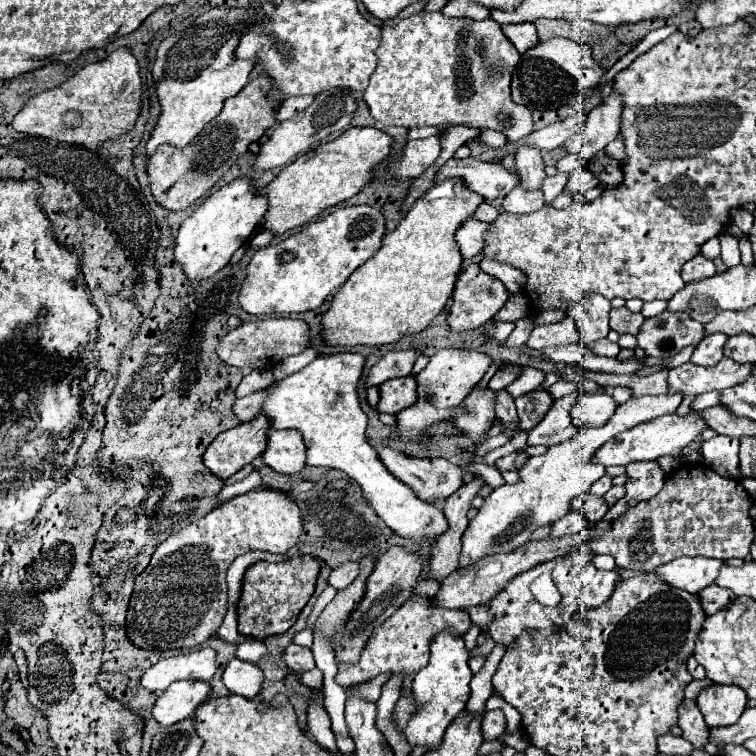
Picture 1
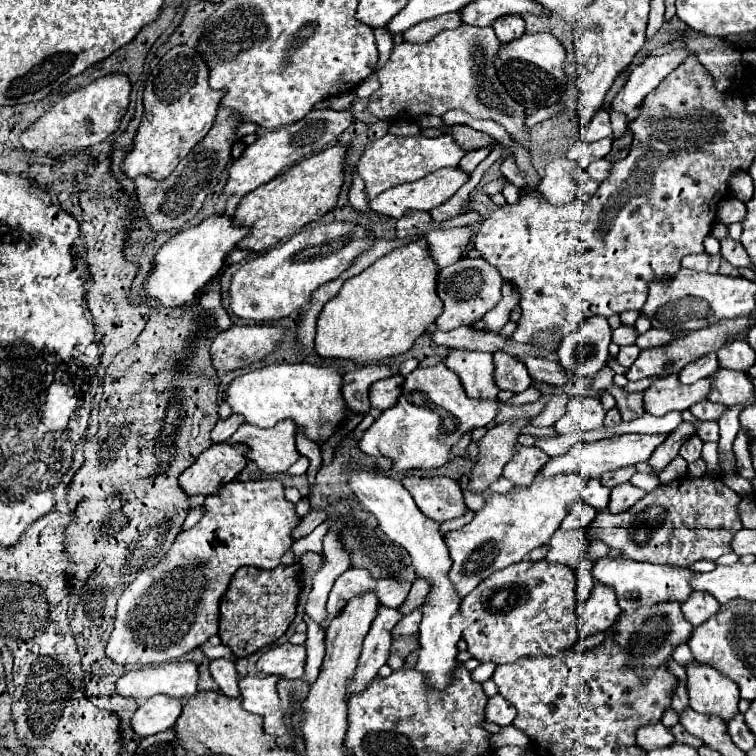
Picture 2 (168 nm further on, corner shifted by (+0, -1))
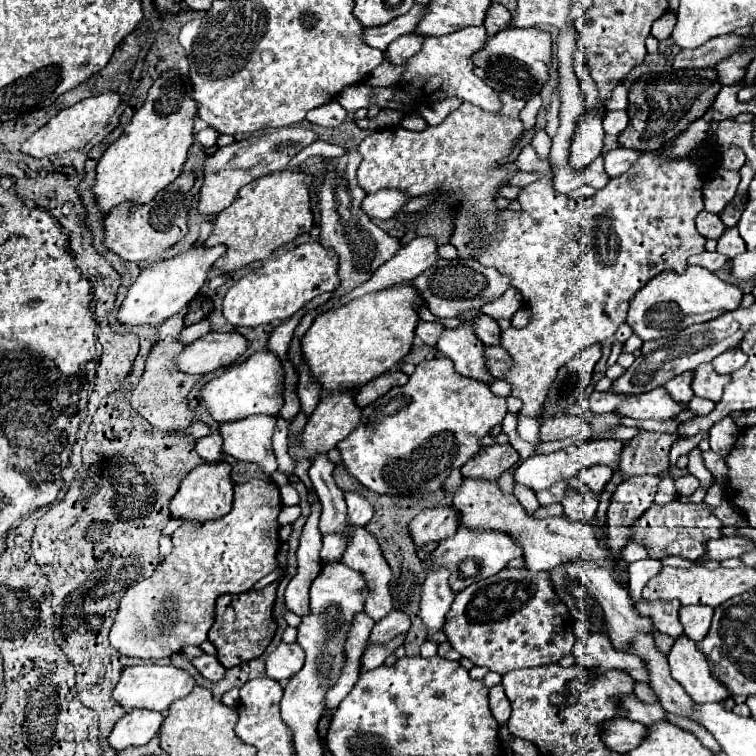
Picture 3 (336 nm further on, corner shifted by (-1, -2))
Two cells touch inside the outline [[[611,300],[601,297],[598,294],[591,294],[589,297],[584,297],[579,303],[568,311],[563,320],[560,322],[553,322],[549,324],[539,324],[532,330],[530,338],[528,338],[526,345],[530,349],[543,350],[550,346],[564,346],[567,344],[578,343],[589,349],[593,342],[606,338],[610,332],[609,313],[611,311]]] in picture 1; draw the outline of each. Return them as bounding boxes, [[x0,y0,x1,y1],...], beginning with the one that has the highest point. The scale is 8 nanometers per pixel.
[[566,294,611,349],[525,315,578,351]]

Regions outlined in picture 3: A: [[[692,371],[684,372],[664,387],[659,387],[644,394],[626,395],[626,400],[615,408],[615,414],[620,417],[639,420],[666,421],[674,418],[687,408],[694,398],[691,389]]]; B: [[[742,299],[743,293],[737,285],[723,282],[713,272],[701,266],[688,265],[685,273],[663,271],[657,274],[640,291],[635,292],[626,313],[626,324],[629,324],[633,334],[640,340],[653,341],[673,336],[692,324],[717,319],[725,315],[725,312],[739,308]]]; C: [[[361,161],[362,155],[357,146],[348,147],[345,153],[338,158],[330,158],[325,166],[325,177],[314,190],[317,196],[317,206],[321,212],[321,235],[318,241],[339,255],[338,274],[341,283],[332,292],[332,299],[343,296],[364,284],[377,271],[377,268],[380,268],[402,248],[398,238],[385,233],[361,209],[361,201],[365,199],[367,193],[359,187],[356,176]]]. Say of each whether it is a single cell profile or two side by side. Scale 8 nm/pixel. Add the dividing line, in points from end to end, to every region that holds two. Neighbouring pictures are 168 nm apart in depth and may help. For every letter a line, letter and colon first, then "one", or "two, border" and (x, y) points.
A: two, border (664, 386), (664, 389), (674, 399), (686, 406)
B: one
C: one

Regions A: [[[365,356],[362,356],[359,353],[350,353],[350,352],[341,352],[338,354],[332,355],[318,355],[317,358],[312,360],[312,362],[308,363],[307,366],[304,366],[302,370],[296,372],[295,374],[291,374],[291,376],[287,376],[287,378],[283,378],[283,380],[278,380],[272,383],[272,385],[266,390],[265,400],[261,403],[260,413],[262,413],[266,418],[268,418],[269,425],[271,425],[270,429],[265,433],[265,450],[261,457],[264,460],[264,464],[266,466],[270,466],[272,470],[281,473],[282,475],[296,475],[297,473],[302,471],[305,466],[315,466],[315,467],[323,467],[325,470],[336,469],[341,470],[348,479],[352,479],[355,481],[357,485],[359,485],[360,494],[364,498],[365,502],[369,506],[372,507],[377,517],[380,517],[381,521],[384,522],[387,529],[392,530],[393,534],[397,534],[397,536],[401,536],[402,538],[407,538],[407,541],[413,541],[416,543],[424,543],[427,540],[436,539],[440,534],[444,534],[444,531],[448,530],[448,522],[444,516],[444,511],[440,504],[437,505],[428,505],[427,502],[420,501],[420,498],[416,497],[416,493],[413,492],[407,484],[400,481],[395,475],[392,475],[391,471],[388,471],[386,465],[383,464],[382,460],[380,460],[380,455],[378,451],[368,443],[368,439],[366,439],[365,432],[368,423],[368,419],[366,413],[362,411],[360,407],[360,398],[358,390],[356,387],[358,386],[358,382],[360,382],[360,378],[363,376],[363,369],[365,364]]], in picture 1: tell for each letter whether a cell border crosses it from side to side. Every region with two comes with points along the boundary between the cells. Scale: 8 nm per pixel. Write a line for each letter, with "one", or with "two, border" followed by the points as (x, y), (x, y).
A: two, border (271, 427), (294, 427), (300, 431), (304, 444), (304, 461), (306, 465)

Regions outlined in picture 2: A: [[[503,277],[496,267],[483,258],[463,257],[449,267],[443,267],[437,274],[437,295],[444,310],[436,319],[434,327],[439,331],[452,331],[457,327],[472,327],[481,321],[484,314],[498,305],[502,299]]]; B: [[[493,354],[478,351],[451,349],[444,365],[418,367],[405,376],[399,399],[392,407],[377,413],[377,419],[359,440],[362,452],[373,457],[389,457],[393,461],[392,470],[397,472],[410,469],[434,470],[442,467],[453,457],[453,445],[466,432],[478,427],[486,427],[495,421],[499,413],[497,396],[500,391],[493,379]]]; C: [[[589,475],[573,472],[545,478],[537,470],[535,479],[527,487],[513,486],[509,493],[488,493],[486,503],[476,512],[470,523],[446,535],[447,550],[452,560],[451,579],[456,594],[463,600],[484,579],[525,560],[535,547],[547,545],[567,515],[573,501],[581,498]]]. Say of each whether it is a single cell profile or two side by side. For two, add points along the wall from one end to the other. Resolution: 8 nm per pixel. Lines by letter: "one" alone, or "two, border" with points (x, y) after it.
A: one
B: two, border (444, 365), (448, 366), (459, 377), (465, 393), (469, 397), (497, 401)
C: one

